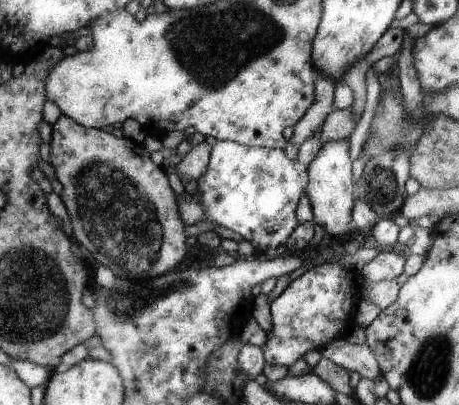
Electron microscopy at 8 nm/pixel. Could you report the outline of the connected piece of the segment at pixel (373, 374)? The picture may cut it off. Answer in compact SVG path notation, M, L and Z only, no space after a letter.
M336 338L319 350L323 357L343 366L348 371L358 372L361 377L375 379L380 374L376 354L365 342L354 345L344 338Z

